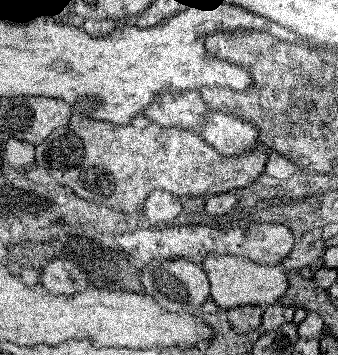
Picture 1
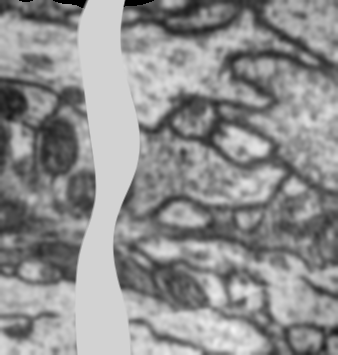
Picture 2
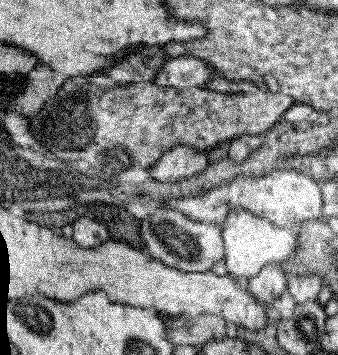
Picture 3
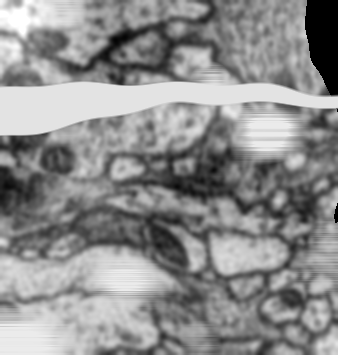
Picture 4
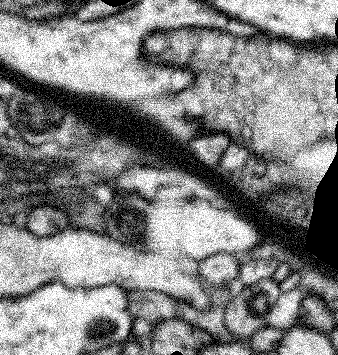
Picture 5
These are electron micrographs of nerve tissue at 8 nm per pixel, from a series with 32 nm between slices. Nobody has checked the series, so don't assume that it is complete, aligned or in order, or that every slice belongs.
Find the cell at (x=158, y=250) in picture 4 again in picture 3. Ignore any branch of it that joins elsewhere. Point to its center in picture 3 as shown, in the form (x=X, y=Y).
(x=193, y=248)

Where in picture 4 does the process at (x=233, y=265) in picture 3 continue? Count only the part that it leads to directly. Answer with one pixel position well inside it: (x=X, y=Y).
(x=235, y=255)

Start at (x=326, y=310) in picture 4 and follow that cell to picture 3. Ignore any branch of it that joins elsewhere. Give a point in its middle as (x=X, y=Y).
(x=336, y=337)

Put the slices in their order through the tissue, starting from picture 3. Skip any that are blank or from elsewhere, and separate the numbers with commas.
3, 5, 2, 1, 4

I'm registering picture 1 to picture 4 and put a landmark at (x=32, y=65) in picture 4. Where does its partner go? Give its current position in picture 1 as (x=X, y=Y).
(x=76, y=128)

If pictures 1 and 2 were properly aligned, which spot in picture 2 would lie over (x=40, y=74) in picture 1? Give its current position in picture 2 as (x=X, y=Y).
(x=16, y=64)

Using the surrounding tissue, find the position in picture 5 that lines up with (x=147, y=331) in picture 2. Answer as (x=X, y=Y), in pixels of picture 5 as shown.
(x=61, y=291)

